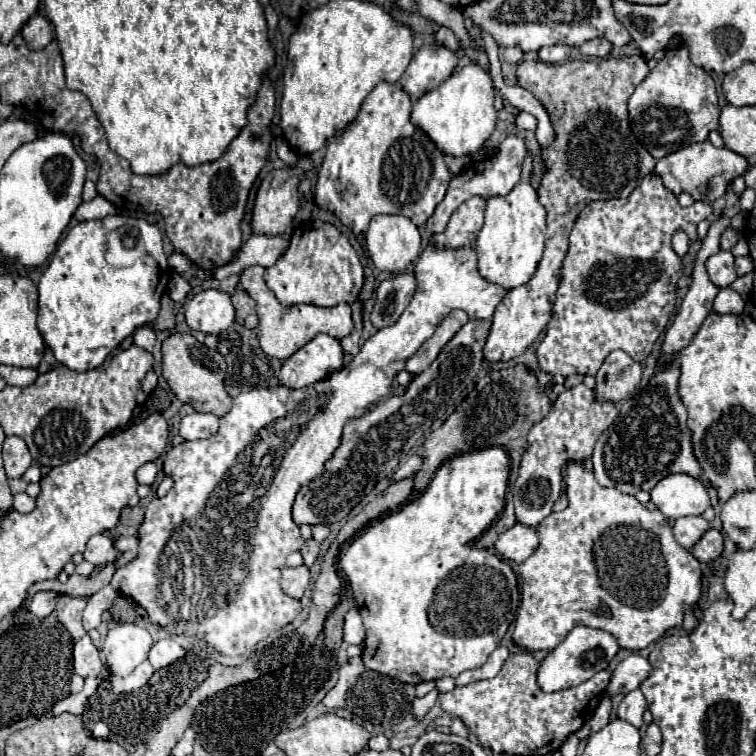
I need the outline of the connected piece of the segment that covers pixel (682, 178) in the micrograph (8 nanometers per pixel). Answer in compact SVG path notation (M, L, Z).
M706 140L706 142L698 142L698 144L692 144L692 146L686 146L682 150L674 152L674 154L664 156L662 160L656 162L654 172L662 178L664 186L670 192L674 192L676 196L680 192L688 192L694 200L714 202L716 198L724 196L730 182L734 178L742 176L748 168L750 168L750 162L744 156L740 156L728 148L716 148L710 144L710 140Z

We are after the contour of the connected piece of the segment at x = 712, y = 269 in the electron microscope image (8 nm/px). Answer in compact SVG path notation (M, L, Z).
M716 252L706 260L706 272L712 284L716 284L718 288L726 288L730 286L738 276L734 272L734 256L730 252Z

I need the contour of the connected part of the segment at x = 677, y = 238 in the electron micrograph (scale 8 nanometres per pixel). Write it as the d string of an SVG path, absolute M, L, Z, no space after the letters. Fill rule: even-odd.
M678 230L678 232L674 234L674 238L672 238L672 246L674 246L674 250L676 250L678 256L684 256L684 254L688 252L688 246L690 246L688 236L686 236L682 230Z

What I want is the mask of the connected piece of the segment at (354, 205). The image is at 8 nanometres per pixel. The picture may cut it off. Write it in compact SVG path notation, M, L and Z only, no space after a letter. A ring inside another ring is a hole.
M382 82L366 96L356 120L326 148L314 188L314 198L322 210L332 212L354 234L366 232L370 220L378 214L402 214L416 226L424 226L448 190L452 174L444 164L444 154L420 128L410 122L410 112L410 96L398 84Z

